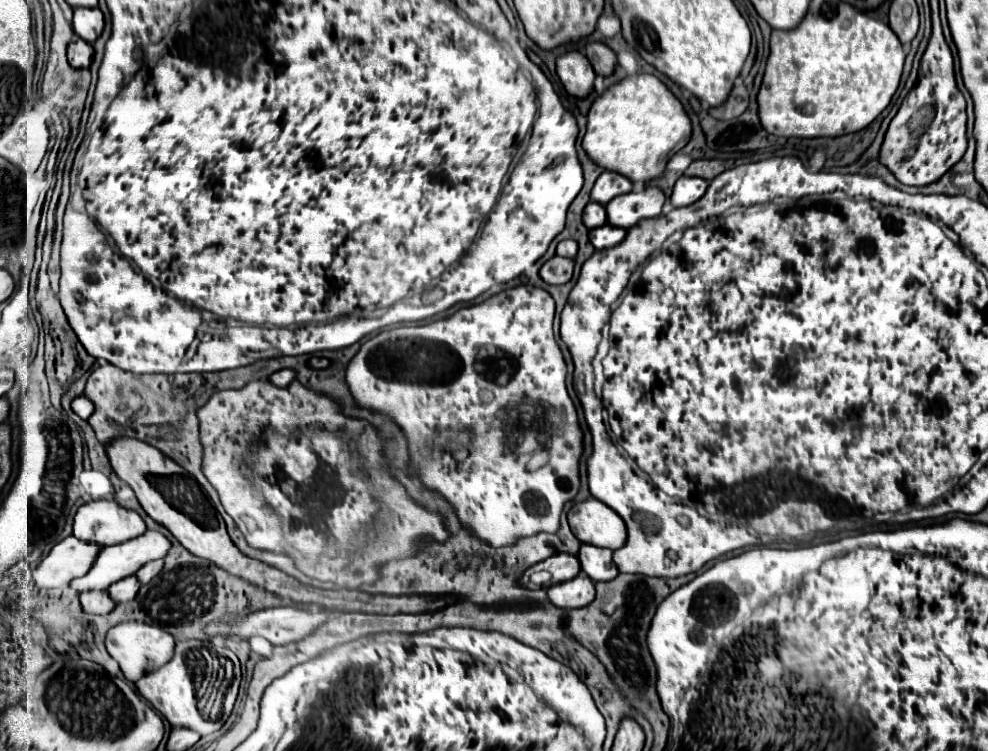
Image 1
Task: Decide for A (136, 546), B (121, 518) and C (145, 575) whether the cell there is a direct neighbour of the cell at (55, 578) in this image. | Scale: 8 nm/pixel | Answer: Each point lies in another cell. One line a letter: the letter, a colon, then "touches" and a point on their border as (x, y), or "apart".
A: touches (89, 569)
B: touches (87, 540)
C: apart

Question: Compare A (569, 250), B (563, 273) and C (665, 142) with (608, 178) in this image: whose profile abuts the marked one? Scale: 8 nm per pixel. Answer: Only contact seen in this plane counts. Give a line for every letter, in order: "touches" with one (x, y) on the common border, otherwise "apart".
A: apart
B: apart
C: touches (619, 174)

